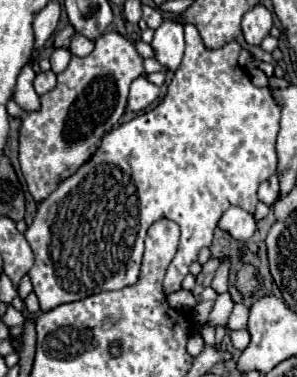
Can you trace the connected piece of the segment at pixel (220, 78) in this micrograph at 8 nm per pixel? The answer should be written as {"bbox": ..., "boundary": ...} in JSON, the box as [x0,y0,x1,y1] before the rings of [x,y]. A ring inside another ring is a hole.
{"bbox":[25,27,281,311],"boundary":[[[193,27],[193,29],[185,29],[185,43],[187,43],[187,49],[185,49],[183,61],[181,61],[179,69],[175,71],[175,77],[173,77],[173,81],[169,85],[169,91],[167,91],[163,103],[157,105],[153,111],[143,113],[143,115],[135,117],[133,121],[123,123],[117,129],[109,131],[103,137],[99,149],[93,153],[93,157],[85,165],[81,165],[71,177],[63,179],[59,183],[59,187],[45,201],[39,203],[37,215],[35,215],[33,223],[29,225],[29,229],[25,231],[25,239],[29,241],[29,245],[33,249],[33,255],[35,255],[35,265],[33,265],[31,273],[29,273],[29,277],[31,277],[31,283],[33,283],[35,295],[39,299],[39,303],[41,303],[41,311],[51,311],[51,309],[55,309],[55,307],[59,307],[63,303],[73,303],[73,301],[85,299],[85,297],[89,297],[93,293],[111,291],[111,289],[123,289],[125,285],[135,285],[139,281],[139,273],[141,273],[143,239],[147,235],[147,229],[155,221],[159,221],[159,219],[171,219],[171,221],[175,221],[181,227],[179,249],[177,249],[177,255],[171,261],[171,265],[167,269],[167,275],[165,275],[165,281],[163,281],[163,289],[165,289],[167,295],[173,293],[173,291],[179,291],[185,275],[189,273],[189,265],[199,255],[199,249],[211,245],[213,231],[215,231],[221,215],[229,209],[229,205],[239,205],[245,211],[253,213],[255,205],[257,205],[257,187],[259,187],[259,183],[263,183],[265,179],[269,179],[277,171],[275,141],[277,141],[277,133],[281,129],[281,125],[279,125],[279,121],[281,121],[281,107],[279,107],[279,103],[273,97],[273,89],[269,85],[267,87],[255,87],[249,81],[249,75],[237,65],[237,57],[241,53],[241,45],[237,41],[231,41],[231,43],[223,45],[221,49],[207,49],[205,43],[201,41],[201,35],[195,33],[195,27]],[[97,211],[99,211],[99,251],[97,251]]]}

